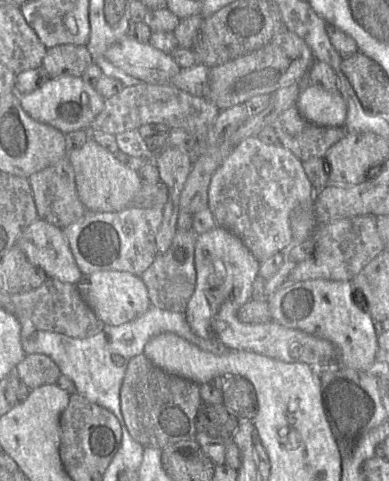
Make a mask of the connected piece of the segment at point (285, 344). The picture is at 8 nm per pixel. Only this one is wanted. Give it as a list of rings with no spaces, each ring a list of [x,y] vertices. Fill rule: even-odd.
[[[218,225],[199,234],[194,265],[196,284],[184,315],[195,334],[219,341],[231,350],[253,351],[287,363],[306,363],[316,368],[337,365],[337,349],[326,339],[284,327],[272,320],[245,323],[237,318],[238,309],[252,298],[252,286],[260,265],[237,235]]]

